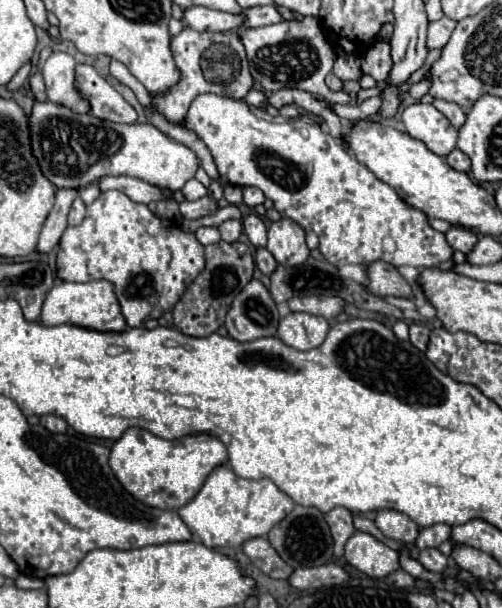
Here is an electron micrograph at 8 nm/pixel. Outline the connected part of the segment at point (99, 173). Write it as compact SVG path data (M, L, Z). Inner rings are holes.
M37 102L29 114L31 150L41 172L57 188L81 190L97 178L105 176L133 176L171 190L181 190L183 184L195 176L199 158L195 152L179 142L169 140L151 124L115 124L89 114L77 114L57 102Z

